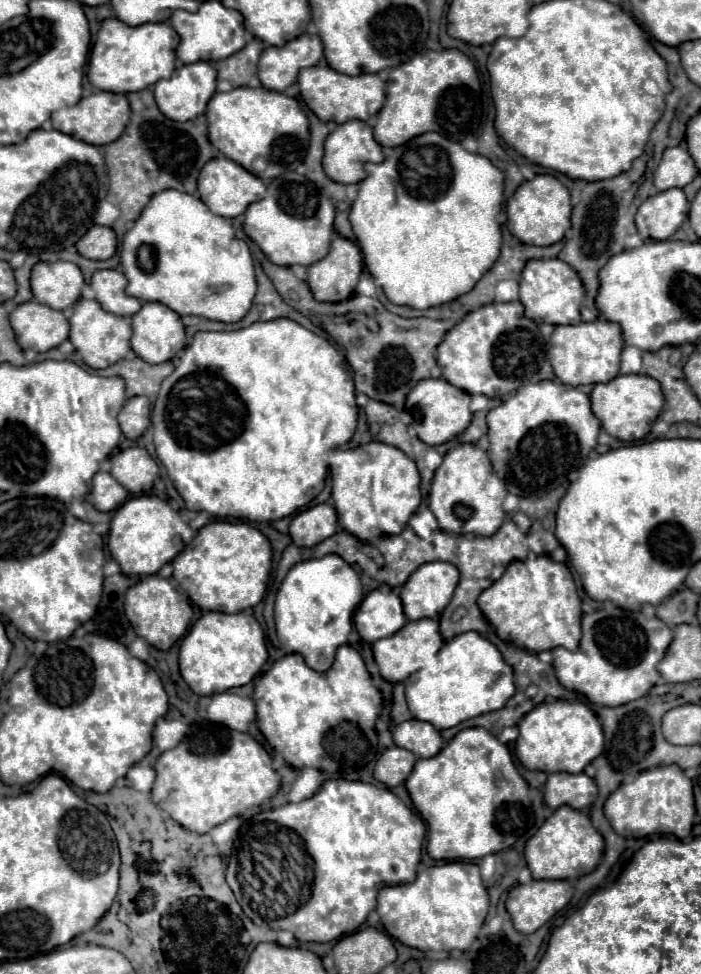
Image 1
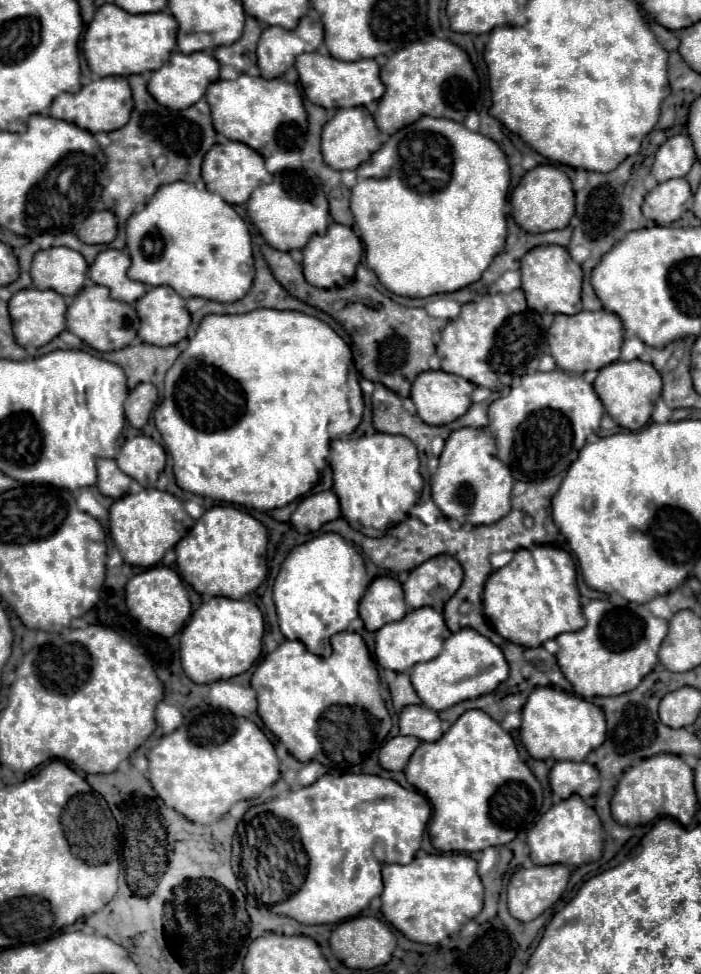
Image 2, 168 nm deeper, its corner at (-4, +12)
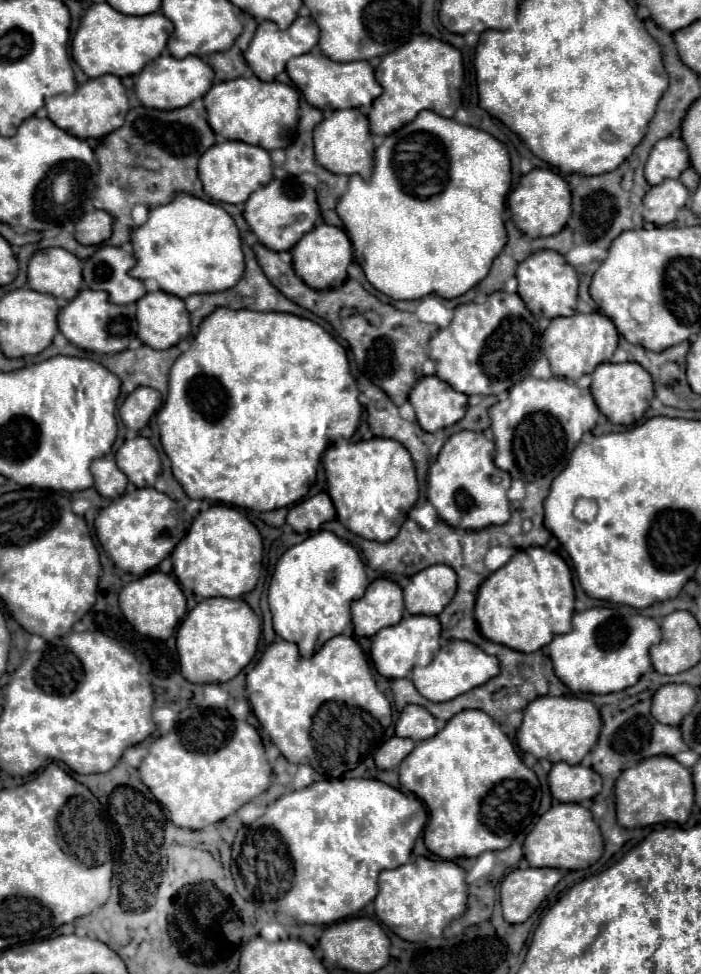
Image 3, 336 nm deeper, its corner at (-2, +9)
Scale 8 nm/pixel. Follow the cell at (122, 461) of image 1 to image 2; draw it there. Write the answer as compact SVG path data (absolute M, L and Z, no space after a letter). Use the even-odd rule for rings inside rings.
M135 436L121 446L117 466L141 486L153 488L159 472L165 468L165 450L149 436Z

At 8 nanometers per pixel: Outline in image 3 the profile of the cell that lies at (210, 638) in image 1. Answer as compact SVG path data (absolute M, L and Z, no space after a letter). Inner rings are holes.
M203 599L177 629L177 653L181 675L191 683L225 683L233 679L255 655L261 635L261 619L243 599Z

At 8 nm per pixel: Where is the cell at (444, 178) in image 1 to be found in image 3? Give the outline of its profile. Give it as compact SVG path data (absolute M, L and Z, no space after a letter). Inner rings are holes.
M421 111L411 123L407 123L399 131L387 135L383 144L376 149L375 156L375 171L373 171L371 179L365 181L361 175L351 175L349 189L337 203L337 215L341 217L343 227L353 243L355 261L365 271L367 281L377 291L389 295L391 299L421 299L431 293L435 293L443 299L453 299L453 297L467 293L481 279L485 279L493 259L501 253L501 249L507 243L507 233L505 233L505 223L502 217L506 209L508 194L511 191L511 163L507 147L487 131L481 131L481 129L475 129L469 125L461 125L455 119L435 115L433 111Z

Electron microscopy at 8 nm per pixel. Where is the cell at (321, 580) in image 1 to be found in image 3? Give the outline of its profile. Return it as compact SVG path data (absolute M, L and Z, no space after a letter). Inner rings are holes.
M317 531L303 543L289 547L277 561L269 583L273 629L299 647L301 657L311 657L327 639L341 635L351 621L351 601L363 597L369 581L359 553L331 531Z

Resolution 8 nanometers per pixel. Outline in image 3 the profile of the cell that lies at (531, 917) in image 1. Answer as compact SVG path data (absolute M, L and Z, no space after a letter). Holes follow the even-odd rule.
M513 869L501 883L501 907L507 923L523 923L561 881L557 869Z

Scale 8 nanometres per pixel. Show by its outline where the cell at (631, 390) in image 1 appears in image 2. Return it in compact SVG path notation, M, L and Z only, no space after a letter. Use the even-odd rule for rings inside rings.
M631 360L631 362L613 362L605 368L599 370L593 388L597 392L597 396L601 398L607 414L623 428L627 430L639 430L643 428L653 412L655 402L661 398L661 390L663 390L663 382L659 372L643 362L643 360Z

